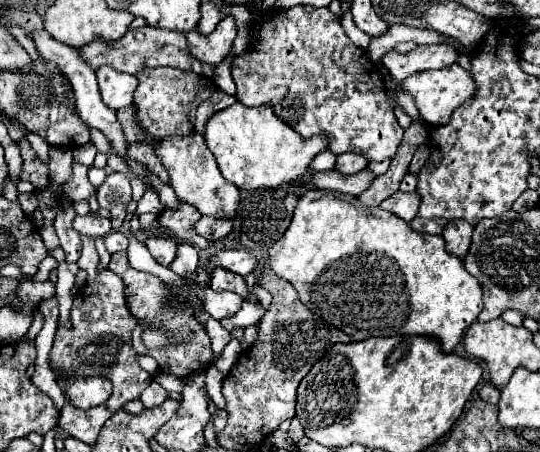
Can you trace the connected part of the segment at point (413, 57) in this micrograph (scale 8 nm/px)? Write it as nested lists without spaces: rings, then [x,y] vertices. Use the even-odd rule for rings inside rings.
[[[425,45],[425,47],[415,47],[409,53],[397,53],[389,51],[383,55],[383,65],[389,69],[391,77],[397,81],[407,79],[413,73],[425,71],[425,69],[443,69],[453,63],[457,63],[459,53],[457,49],[449,45]]]

